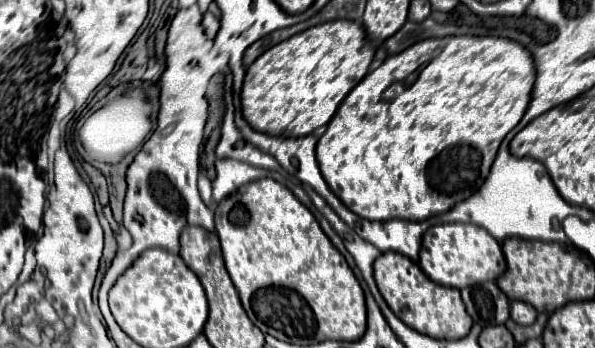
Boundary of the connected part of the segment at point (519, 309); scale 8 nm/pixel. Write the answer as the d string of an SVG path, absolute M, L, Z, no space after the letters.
M512 301L510 303L510 317L518 323L518 325L532 325L536 321L536 309L528 303L522 301Z

